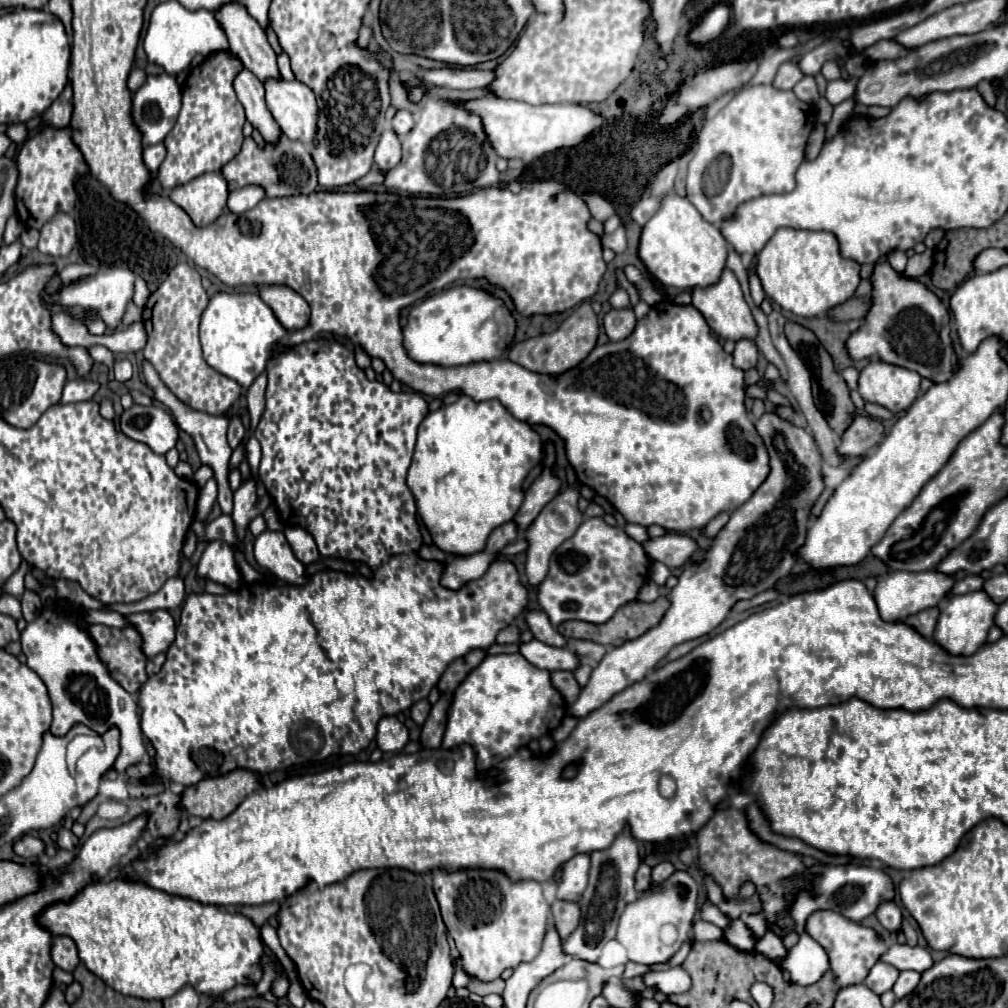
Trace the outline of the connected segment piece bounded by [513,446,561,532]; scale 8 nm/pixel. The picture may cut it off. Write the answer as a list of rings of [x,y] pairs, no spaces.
[[[547,446],[547,454],[545,454],[545,468],[547,470],[543,470],[543,474],[529,486],[529,490],[525,494],[525,500],[523,500],[523,506],[519,508],[517,516],[513,518],[513,522],[517,524],[517,532],[525,532],[533,524],[533,520],[539,516],[541,508],[557,496],[557,492],[561,488],[561,482],[549,470],[553,460],[555,460],[553,458],[553,448]]]

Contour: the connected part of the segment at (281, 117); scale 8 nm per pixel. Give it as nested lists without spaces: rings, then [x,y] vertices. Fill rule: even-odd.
[[[267,80],[267,108],[289,140],[317,144],[317,100],[309,86],[287,80]]]

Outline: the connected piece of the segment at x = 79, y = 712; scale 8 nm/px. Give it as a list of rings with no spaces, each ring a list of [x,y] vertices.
[[[57,600],[41,608],[39,616],[21,632],[21,648],[27,656],[27,666],[45,682],[49,690],[53,702],[53,736],[65,736],[75,724],[85,724],[97,734],[117,728],[121,736],[121,752],[113,762],[113,770],[123,774],[131,764],[141,762],[147,750],[139,728],[137,702],[119,686],[119,682],[111,678],[107,664],[99,658],[97,642],[79,618],[69,616],[69,606],[65,606],[65,602]]]

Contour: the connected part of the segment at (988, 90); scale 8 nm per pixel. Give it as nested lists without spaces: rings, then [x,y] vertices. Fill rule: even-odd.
[[[981,82],[979,86],[977,86],[977,90],[981,92],[981,96],[983,96],[983,100],[989,104],[989,106],[993,106],[995,104],[995,100],[997,100],[997,96],[995,96],[995,90],[993,90],[993,86],[991,86],[991,82]]]

